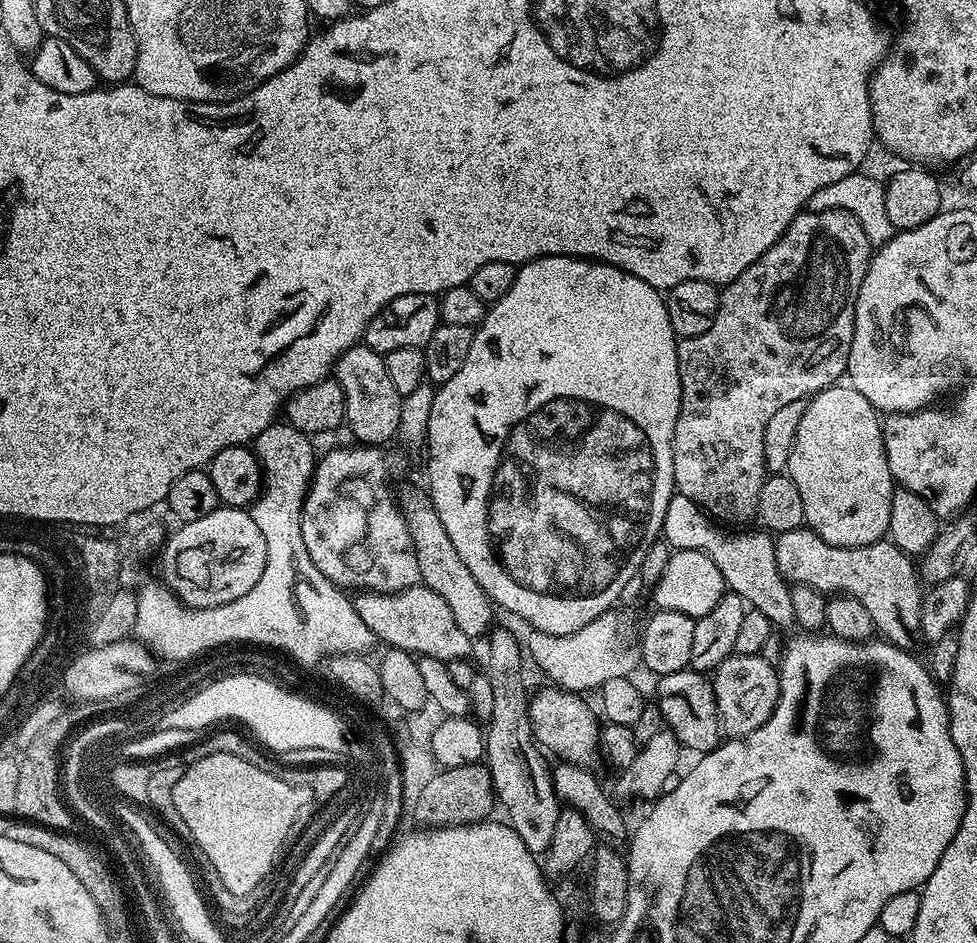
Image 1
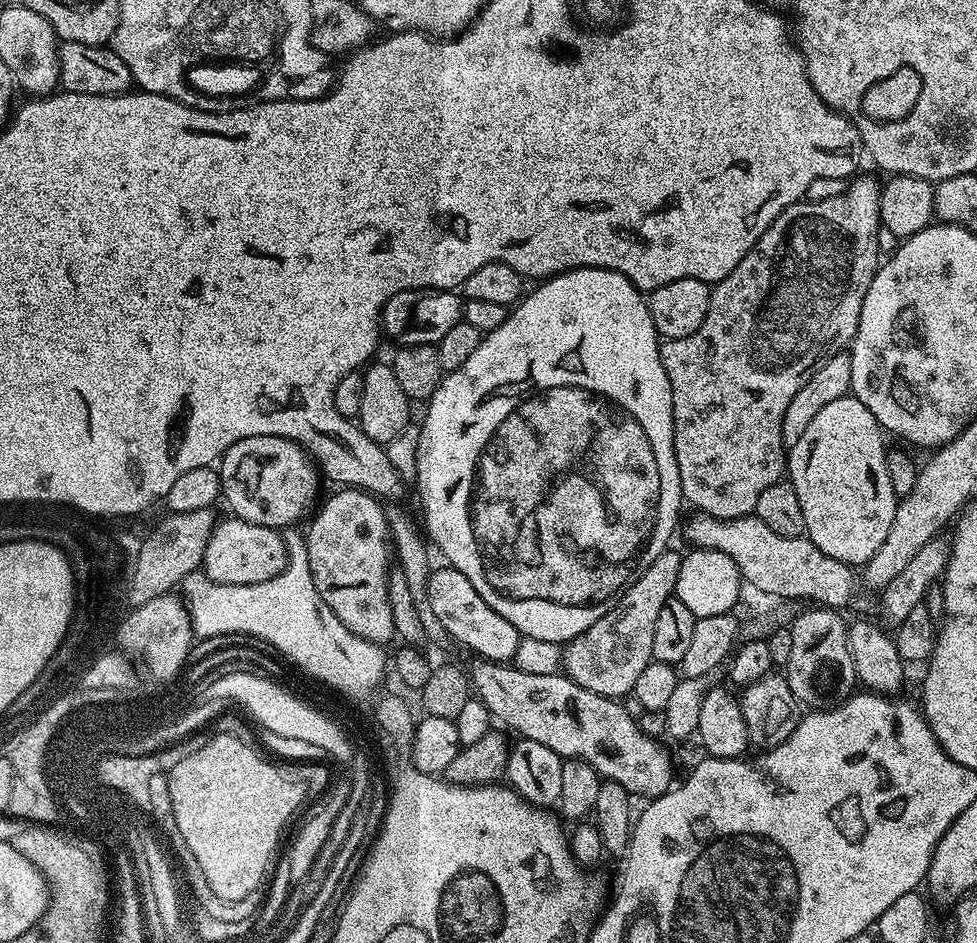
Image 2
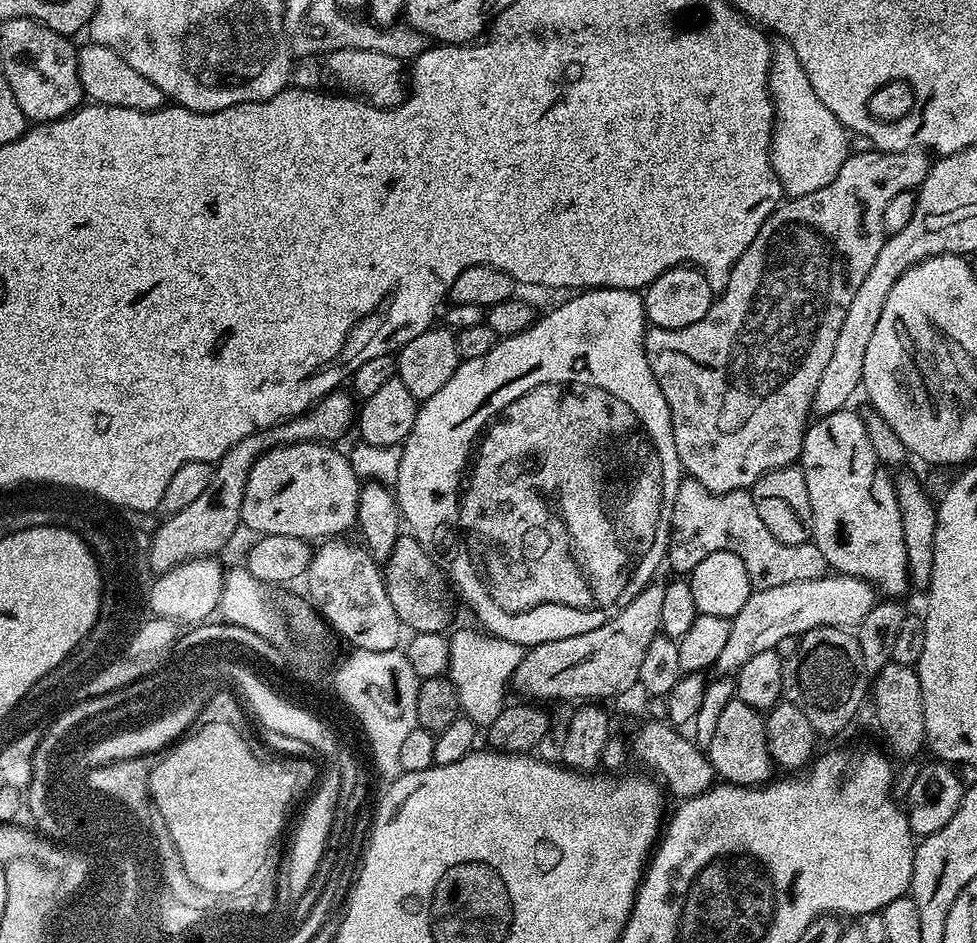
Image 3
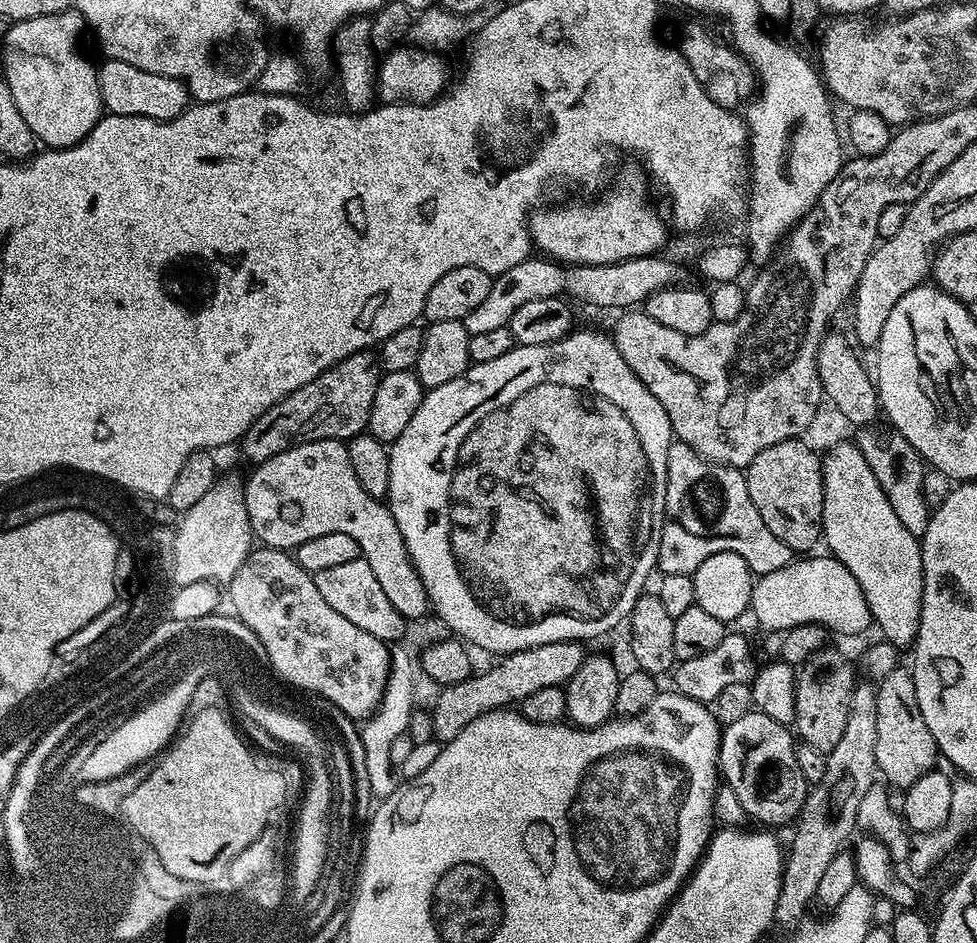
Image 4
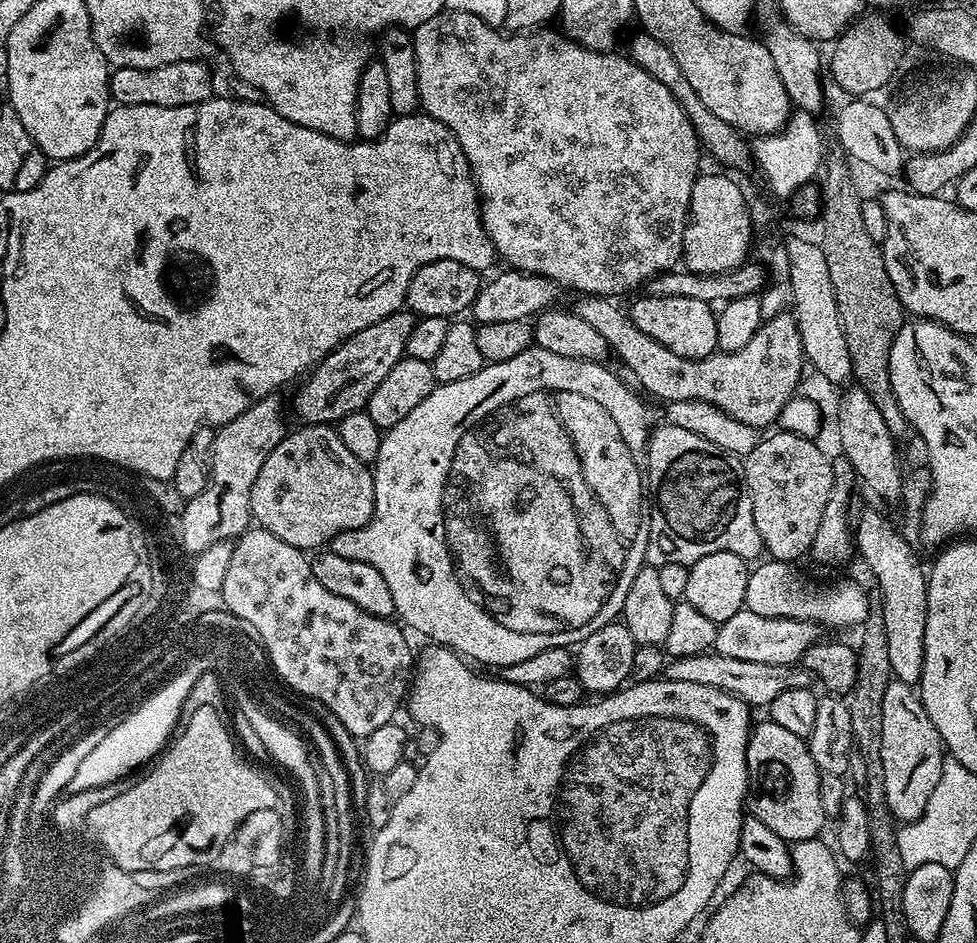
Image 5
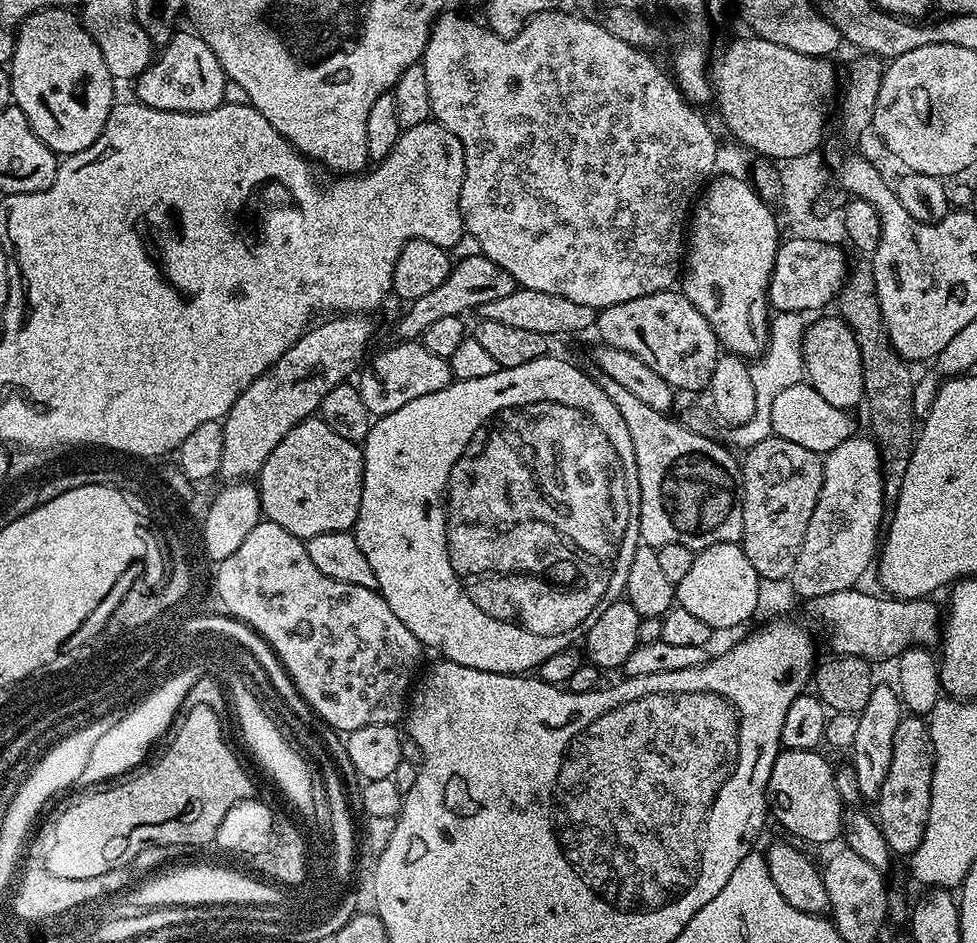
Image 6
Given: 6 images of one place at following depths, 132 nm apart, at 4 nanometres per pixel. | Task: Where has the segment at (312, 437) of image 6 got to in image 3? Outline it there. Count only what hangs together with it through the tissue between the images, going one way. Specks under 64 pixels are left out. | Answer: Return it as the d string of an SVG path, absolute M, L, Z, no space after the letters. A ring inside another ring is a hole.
M328 442L287 444L260 455L250 470L250 478L246 478L246 498L242 498L240 515L243 527L260 536L302 538L309 542L336 538L348 527L351 529L356 523L362 480L351 468L349 457L336 448L339 447ZM410 534L400 535L394 542L394 550L390 550L390 558L383 561L382 571L390 606L394 606L394 614L398 614L401 625L407 631L409 628L409 633L444 634L453 627L452 596L454 600L454 592L450 587L450 581L444 571L436 565L434 558L430 558L430 554L422 550L422 546L414 537Z

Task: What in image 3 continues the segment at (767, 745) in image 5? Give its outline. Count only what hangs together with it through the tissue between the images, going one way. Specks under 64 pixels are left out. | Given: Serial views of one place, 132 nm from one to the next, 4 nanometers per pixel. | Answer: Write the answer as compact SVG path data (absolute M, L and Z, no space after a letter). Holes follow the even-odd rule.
M735 698L729 700L729 704L716 716L712 737L706 745L707 758L721 781L745 786L767 785L774 776L774 763L767 746L765 717L755 708L746 706L746 702Z

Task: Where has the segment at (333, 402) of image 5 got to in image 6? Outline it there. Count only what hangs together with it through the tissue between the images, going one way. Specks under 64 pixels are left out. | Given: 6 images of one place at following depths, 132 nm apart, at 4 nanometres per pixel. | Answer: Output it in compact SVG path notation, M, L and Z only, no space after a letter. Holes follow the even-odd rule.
M475 254L476 256L464 256L453 263L450 274L442 286L430 290L430 294L422 294L422 298L411 301L408 308L400 316L400 321L396 324L397 341L416 340L430 326L430 322L435 322L438 318L447 316L463 317L464 312L478 310L486 306L486 302L495 302L498 298L503 298L505 294L510 294L518 287L516 280L510 274L510 270L504 270L498 266L489 256Z

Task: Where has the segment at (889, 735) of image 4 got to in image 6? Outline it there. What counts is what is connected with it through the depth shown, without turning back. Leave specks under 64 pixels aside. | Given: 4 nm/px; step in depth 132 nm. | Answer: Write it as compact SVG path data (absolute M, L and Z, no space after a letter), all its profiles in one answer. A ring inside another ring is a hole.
M904 714L895 731L890 768L882 783L881 794L874 801L875 819L886 838L888 849L897 857L911 857L924 838L931 806L933 763L932 739L928 736L925 717Z

